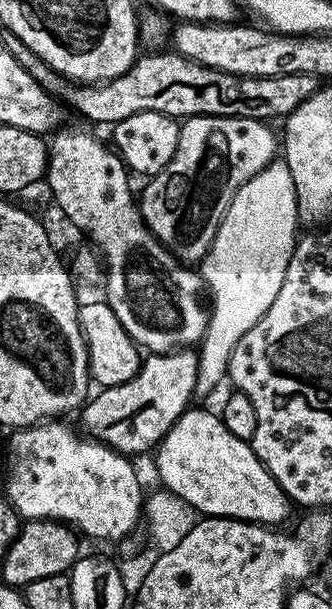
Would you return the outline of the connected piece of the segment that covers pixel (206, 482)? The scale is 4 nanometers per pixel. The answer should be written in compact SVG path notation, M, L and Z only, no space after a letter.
M188 407L182 418L170 428L165 438L159 443L155 456L155 468L159 471L159 480L166 491L184 499L189 506L196 509L204 517L224 516L230 520L248 520L251 524L264 526L282 525L282 520L293 509L281 486L269 474L269 470L257 458L248 441L237 438L237 434L229 434L223 424L222 415L206 412L203 408Z

